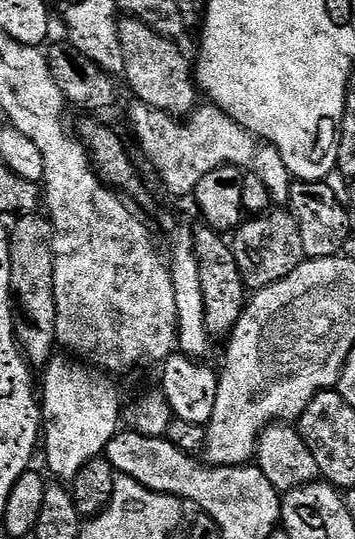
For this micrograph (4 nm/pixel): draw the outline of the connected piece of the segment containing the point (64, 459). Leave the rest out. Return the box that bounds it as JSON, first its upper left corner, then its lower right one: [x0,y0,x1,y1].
[40,355,122,483]

